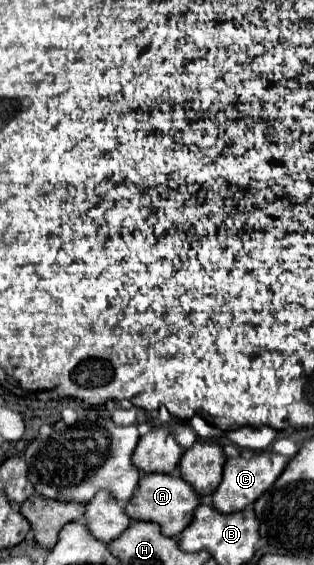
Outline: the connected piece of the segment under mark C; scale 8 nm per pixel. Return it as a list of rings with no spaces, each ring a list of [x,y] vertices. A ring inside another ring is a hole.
[[[271,450],[253,452],[249,458],[245,458],[245,456],[229,458],[223,468],[223,480],[221,480],[219,488],[213,492],[213,506],[225,514],[243,510],[245,506],[253,504],[261,494],[265,494],[265,490],[269,490],[273,486],[273,482],[283,474],[287,464],[289,464],[287,456],[275,454]]]

